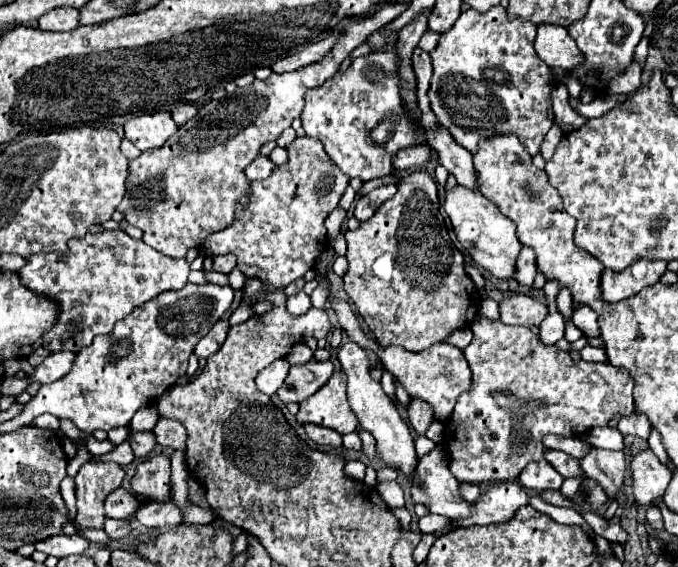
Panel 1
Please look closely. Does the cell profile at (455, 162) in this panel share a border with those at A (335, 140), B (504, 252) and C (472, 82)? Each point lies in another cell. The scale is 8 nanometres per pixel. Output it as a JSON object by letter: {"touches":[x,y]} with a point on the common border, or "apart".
{"A":{"touches":[427,136]},"B":{"touches":[468,188]},"C":{"touches":[455,140]}}

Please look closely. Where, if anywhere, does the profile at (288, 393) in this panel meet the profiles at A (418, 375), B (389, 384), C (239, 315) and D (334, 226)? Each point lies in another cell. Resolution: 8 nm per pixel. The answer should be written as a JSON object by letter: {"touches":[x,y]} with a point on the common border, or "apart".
{"A":"apart","B":"apart","C":"apart","D":"apart"}

